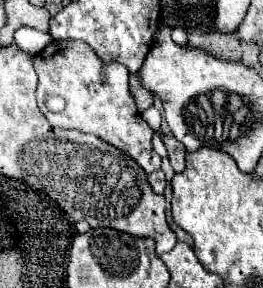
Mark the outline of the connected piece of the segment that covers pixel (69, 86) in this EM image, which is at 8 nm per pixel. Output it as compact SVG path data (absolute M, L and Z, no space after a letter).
M80 40L52 42L34 56L38 74L38 108L54 128L72 128L94 134L104 142L124 150L146 172L160 170L160 156L152 148L154 130L140 116L128 86L128 70L118 64L102 64L96 52Z

